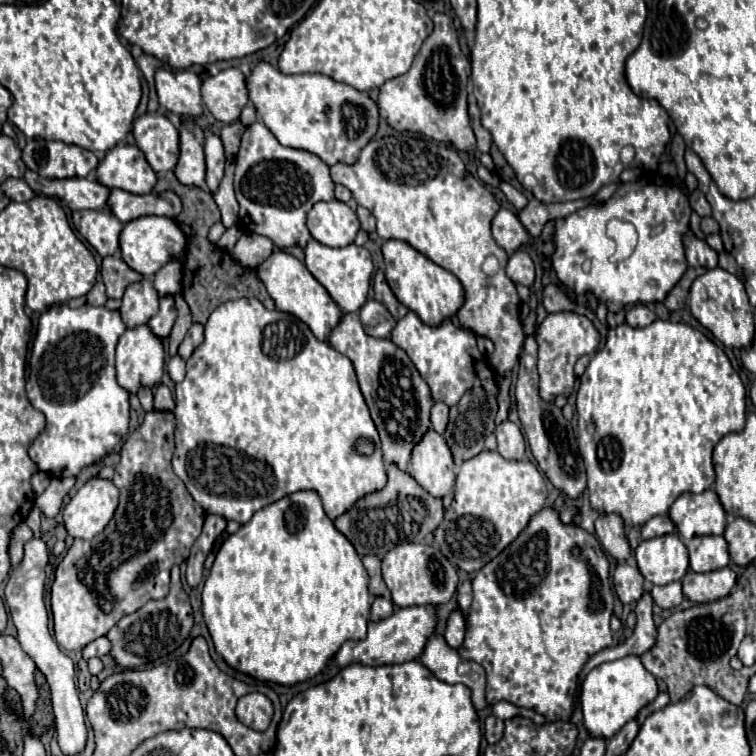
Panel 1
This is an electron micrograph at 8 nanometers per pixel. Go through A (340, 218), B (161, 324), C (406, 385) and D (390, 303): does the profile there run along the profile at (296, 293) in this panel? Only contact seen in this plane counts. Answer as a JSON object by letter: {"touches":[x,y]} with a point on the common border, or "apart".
{"A":"apart","B":"apart","C":{"touches":[334,326]},"D":"apart"}

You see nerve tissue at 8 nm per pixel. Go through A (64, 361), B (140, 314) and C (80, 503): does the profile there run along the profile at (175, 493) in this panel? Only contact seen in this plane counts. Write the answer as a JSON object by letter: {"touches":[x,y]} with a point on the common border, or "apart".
{"A":{"touches":[124,440]},"B":"apart","C":{"touches":[111,517]}}

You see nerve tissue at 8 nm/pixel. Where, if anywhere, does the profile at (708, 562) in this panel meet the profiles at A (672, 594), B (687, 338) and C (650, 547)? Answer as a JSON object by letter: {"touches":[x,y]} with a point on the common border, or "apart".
{"A":"apart","B":"apart","C":{"touches":[688,554]}}

